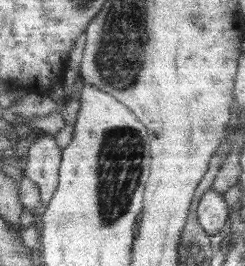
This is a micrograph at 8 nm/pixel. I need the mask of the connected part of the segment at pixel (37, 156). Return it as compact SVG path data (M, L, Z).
M42 132L26 153L24 176L38 185L42 204L47 208L59 186L59 171L63 160L63 150L56 145L53 136Z

